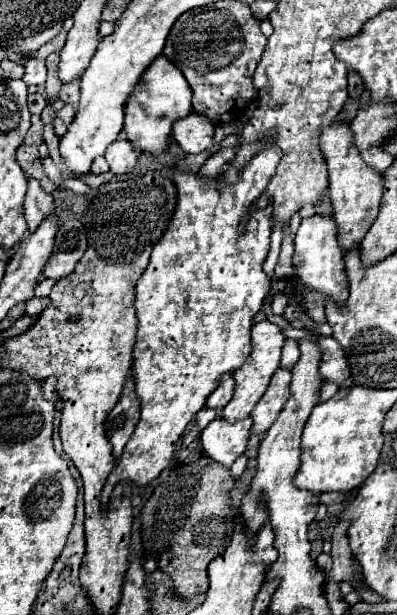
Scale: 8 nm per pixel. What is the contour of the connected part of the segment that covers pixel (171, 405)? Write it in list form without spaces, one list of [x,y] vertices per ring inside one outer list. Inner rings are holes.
[[[271,147],[259,155],[255,155],[243,169],[241,181],[235,185],[219,185],[219,177],[203,181],[197,175],[175,173],[173,181],[177,185],[177,209],[165,231],[165,235],[157,241],[151,253],[149,265],[135,289],[135,309],[137,309],[137,341],[133,347],[133,379],[135,393],[141,401],[141,417],[131,435],[129,443],[115,469],[111,471],[103,493],[101,507],[105,509],[111,497],[111,491],[121,481],[131,481],[137,485],[149,485],[155,477],[161,475],[165,467],[169,467],[175,445],[183,435],[189,421],[201,411],[205,399],[219,385],[221,377],[233,373],[243,365],[247,353],[251,351],[251,327],[253,317],[261,311],[263,299],[273,287],[273,279],[263,273],[263,261],[269,253],[269,235],[271,209],[251,213],[247,227],[243,233],[237,233],[239,219],[249,211],[251,203],[257,201],[259,195],[265,193],[271,175],[279,163],[279,149]]]

